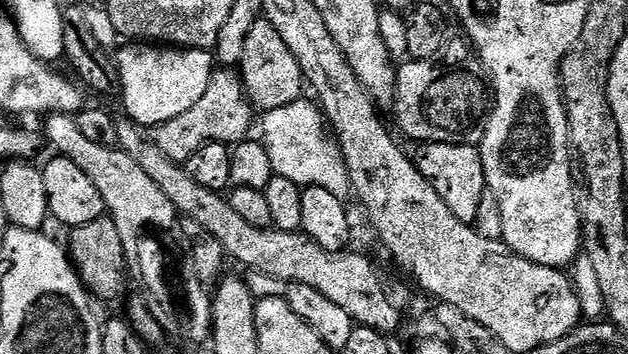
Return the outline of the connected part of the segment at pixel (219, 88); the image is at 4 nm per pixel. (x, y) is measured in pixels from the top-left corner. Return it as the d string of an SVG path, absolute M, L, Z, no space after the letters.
M220 67L212 71L209 86L205 86L205 94L201 94L201 102L189 106L185 114L177 114L177 118L169 122L154 125L150 129L149 138L170 160L185 162L206 144L234 146L248 139L252 135L251 112L253 105L243 89L243 77L238 71Z

